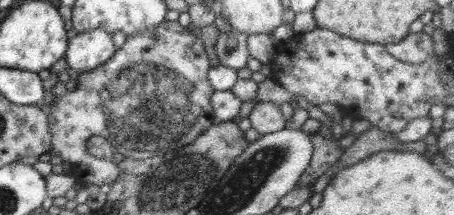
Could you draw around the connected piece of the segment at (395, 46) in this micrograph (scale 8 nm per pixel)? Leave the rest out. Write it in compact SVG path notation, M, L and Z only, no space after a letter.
M423 31L409 32L403 40L384 45L384 49L397 60L413 65L421 64L434 56L433 39L431 35L427 35Z

